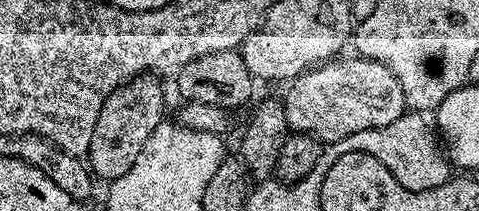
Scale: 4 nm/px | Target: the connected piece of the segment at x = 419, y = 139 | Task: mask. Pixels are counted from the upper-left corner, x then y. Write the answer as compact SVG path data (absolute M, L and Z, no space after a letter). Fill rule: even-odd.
M405 112L395 122L390 122L387 126L374 127L373 129L378 132L378 136L382 136L382 132L386 132L386 136L394 136L394 140L386 140L386 148L362 148L362 144L358 144L358 140L354 140L352 135L349 135L348 138L338 139L334 143L326 144L316 160L316 165L306 176L318 176L318 185L322 186L324 174L332 168L336 159L343 157L346 153L366 153L388 167L393 177L405 189L413 192L434 189L436 186L442 185L444 181L451 179L452 166L443 149L439 146L431 125L429 128L424 120L425 117L421 113ZM326 156L330 156L330 160L326 160Z

